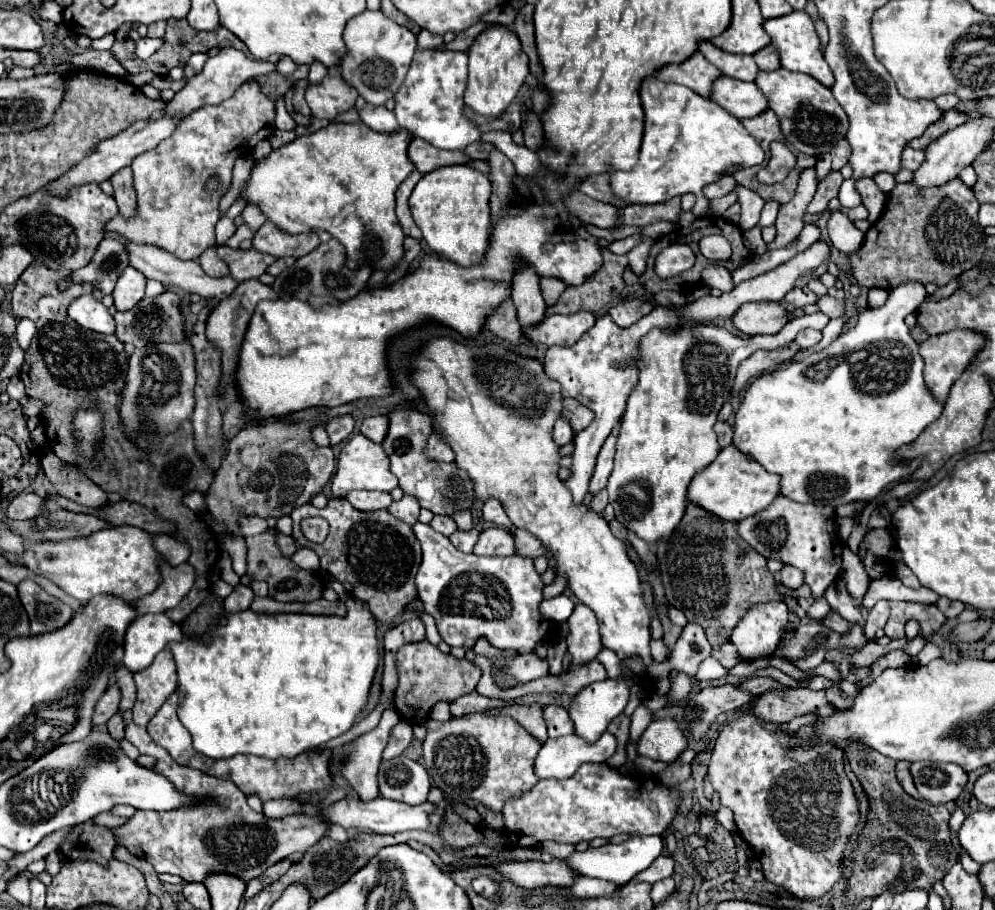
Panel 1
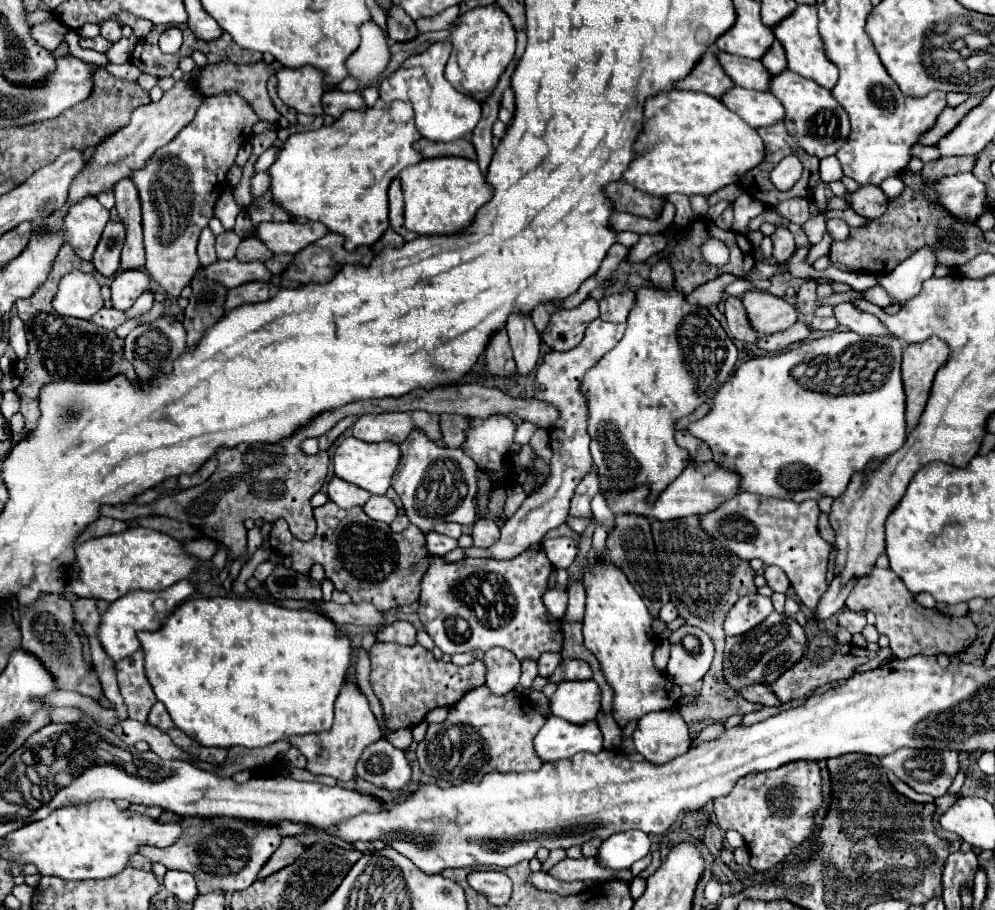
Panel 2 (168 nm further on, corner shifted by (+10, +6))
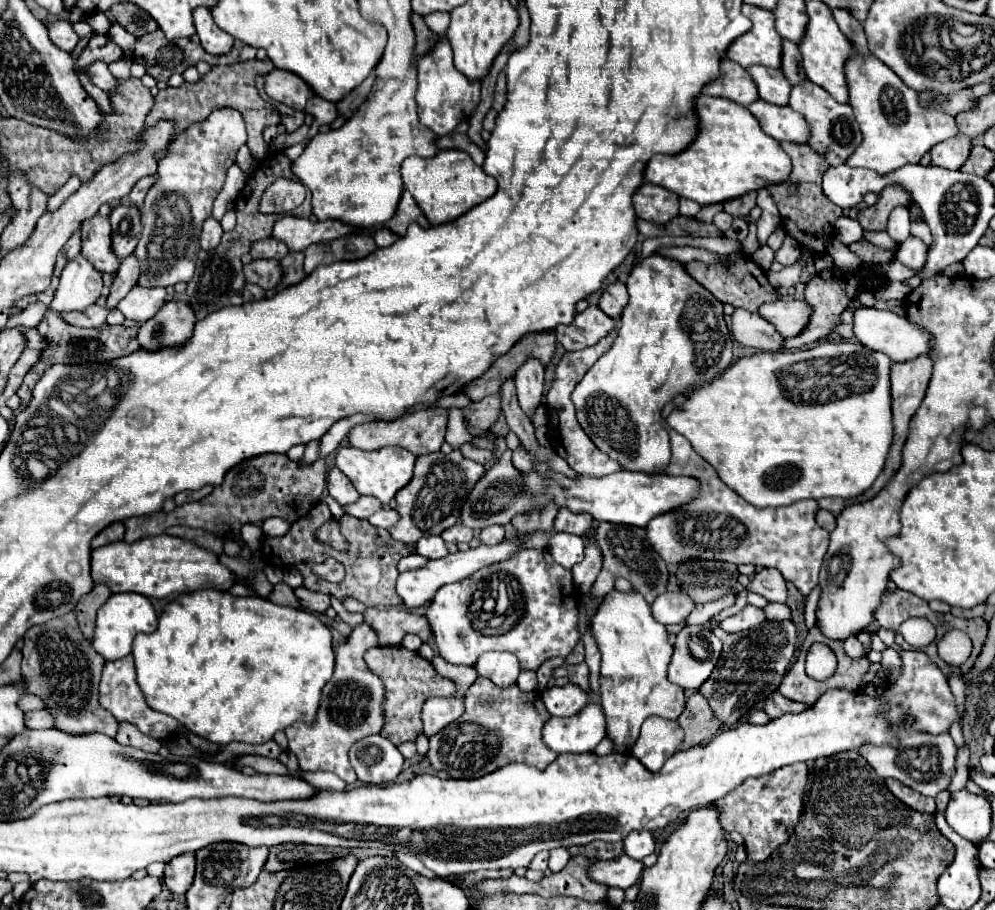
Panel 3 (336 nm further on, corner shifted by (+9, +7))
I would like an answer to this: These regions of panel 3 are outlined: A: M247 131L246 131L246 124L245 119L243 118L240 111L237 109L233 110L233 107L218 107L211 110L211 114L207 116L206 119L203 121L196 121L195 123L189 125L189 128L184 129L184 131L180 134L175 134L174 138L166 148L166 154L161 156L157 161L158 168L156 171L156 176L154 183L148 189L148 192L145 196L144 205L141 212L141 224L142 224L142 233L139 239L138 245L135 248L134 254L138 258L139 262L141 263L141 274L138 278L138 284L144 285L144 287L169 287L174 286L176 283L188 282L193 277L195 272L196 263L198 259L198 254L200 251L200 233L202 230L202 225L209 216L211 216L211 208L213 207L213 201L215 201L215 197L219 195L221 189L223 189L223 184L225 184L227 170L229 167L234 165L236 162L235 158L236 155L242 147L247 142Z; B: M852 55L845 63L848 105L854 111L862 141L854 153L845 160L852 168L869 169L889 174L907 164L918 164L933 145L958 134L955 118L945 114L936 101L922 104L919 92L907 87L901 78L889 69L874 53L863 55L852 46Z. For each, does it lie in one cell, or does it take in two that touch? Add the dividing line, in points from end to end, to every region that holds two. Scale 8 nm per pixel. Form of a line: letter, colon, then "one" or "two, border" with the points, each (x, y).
A: one
B: one

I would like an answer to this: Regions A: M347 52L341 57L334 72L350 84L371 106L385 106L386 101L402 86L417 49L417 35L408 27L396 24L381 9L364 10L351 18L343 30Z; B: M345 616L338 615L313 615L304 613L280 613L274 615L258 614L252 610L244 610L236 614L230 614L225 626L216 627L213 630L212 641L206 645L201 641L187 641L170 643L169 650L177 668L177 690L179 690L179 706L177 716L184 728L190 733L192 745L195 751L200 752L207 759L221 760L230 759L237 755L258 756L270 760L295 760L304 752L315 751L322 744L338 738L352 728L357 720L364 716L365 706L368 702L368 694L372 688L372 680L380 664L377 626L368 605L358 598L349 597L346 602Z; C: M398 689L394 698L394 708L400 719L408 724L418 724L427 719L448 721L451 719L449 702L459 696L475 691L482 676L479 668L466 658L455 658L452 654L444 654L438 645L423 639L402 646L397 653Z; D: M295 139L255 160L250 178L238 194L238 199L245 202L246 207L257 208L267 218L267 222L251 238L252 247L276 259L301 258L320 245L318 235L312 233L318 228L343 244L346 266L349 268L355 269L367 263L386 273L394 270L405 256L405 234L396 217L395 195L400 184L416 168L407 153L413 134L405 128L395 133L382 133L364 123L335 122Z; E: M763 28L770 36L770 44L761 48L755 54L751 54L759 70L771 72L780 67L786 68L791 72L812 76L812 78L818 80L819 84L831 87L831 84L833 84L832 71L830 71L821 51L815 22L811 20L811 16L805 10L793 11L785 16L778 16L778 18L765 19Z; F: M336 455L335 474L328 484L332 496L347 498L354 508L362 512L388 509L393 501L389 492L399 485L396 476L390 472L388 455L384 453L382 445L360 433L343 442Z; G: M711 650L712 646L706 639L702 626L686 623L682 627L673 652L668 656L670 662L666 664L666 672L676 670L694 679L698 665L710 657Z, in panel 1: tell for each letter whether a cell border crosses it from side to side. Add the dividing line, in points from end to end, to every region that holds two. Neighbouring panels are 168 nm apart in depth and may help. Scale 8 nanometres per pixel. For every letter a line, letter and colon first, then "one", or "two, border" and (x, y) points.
A: one
B: one
C: two, border (448, 703), (445, 700), (438, 701), (429, 710), (429, 718)
D: two, border (267, 221), (272, 222), (285, 233), (311, 233)
E: two, border (769, 44), (777, 54), (781, 66)
F: two, border (388, 492), (377, 489), (354, 489), (344, 496)
G: one

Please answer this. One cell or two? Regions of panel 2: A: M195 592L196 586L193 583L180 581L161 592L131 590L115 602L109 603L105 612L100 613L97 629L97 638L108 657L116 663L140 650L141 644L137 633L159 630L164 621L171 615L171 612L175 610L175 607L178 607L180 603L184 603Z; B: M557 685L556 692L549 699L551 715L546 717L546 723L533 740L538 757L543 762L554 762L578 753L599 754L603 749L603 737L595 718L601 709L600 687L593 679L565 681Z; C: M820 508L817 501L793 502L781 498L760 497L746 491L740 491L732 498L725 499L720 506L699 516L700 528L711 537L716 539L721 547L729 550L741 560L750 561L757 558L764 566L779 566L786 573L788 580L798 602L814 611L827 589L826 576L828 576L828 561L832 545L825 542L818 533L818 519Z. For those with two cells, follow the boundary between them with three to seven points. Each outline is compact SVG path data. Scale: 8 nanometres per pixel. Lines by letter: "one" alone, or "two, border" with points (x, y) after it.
A: one
B: two, border (551, 715), (558, 715), (573, 723), (584, 723), (594, 719)
C: one

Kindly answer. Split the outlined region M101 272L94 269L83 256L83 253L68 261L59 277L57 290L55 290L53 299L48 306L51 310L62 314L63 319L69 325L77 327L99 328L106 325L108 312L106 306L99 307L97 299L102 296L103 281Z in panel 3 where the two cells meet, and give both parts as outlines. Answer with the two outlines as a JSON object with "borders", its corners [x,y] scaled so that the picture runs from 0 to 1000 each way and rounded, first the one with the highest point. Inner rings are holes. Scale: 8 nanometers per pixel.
{"borders":[[[[83,278],[79,279],[65,290],[48,338],[63,345],[96,335],[105,314],[102,305],[102,299],[94,296]]],[[[91,335],[87,340],[79,342],[70,342],[70,344],[63,344],[63,351],[69,357],[77,359],[99,360],[107,357],[107,351],[109,348],[107,336],[99,337],[99,335]]]]}

